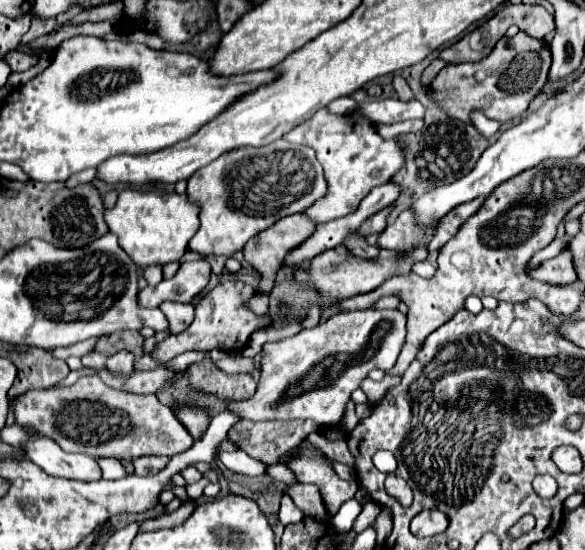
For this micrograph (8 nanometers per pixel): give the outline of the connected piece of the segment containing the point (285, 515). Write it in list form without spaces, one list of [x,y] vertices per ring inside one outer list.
[[[283,496],[281,498],[281,510],[279,510],[279,522],[283,524],[283,526],[289,526],[289,524],[295,524],[295,522],[299,522],[301,518],[303,518],[305,514],[295,506],[295,502],[291,500],[291,496]]]

